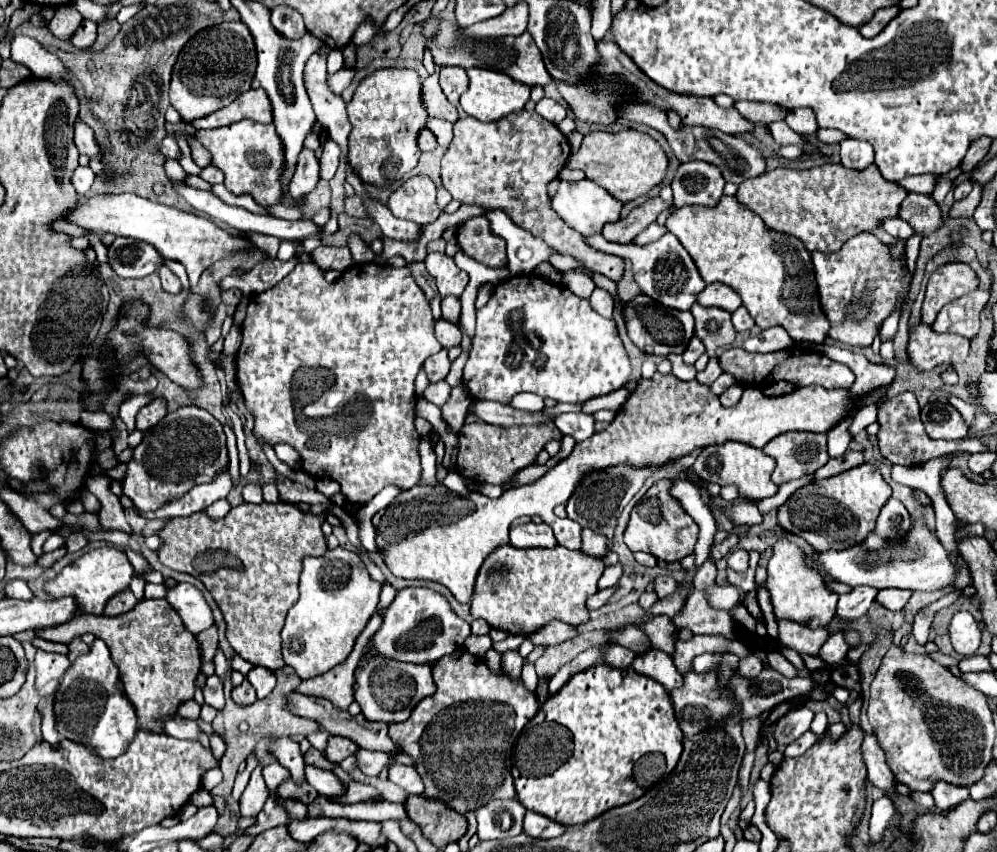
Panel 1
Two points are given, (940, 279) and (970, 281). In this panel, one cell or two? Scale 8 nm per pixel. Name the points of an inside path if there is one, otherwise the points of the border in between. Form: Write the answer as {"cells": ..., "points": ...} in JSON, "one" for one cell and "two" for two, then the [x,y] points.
{"cells":"one","points":[[941,282],[951,283]]}

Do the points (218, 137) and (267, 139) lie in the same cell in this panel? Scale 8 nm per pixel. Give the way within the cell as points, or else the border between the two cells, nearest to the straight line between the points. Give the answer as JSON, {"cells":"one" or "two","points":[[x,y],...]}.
{"cells":"one","points":[[252,132],[265,140]]}

